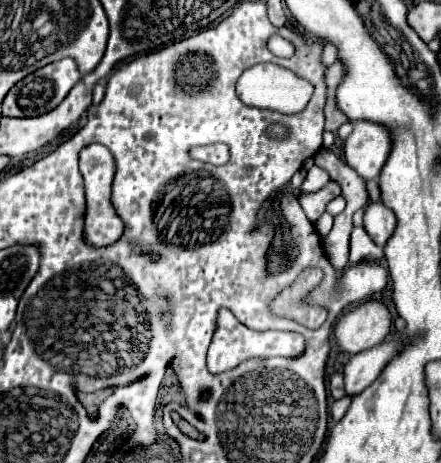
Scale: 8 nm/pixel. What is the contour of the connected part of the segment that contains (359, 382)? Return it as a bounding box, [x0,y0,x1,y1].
[344,340,400,396]

